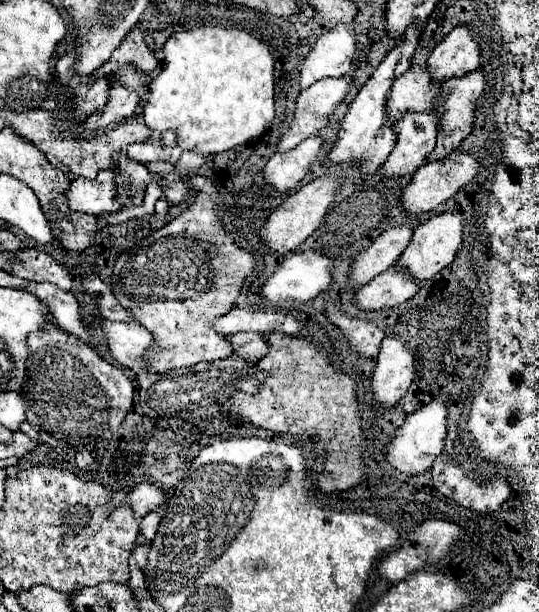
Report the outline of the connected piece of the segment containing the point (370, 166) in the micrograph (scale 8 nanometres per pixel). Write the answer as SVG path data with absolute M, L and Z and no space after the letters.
M410 26L410 30L396 42L396 46L386 54L386 58L374 70L372 78L358 92L358 96L354 98L354 102L350 104L350 110L346 112L346 116L342 120L342 128L338 132L336 146L330 150L326 164L362 162L362 166L360 166L362 174L374 174L382 166L382 162L386 162L388 154L392 152L392 148L396 144L396 136L398 136L394 130L394 124L388 122L386 98L390 94L390 86L394 84L394 80L400 78L410 68L420 34L422 34L422 26Z

